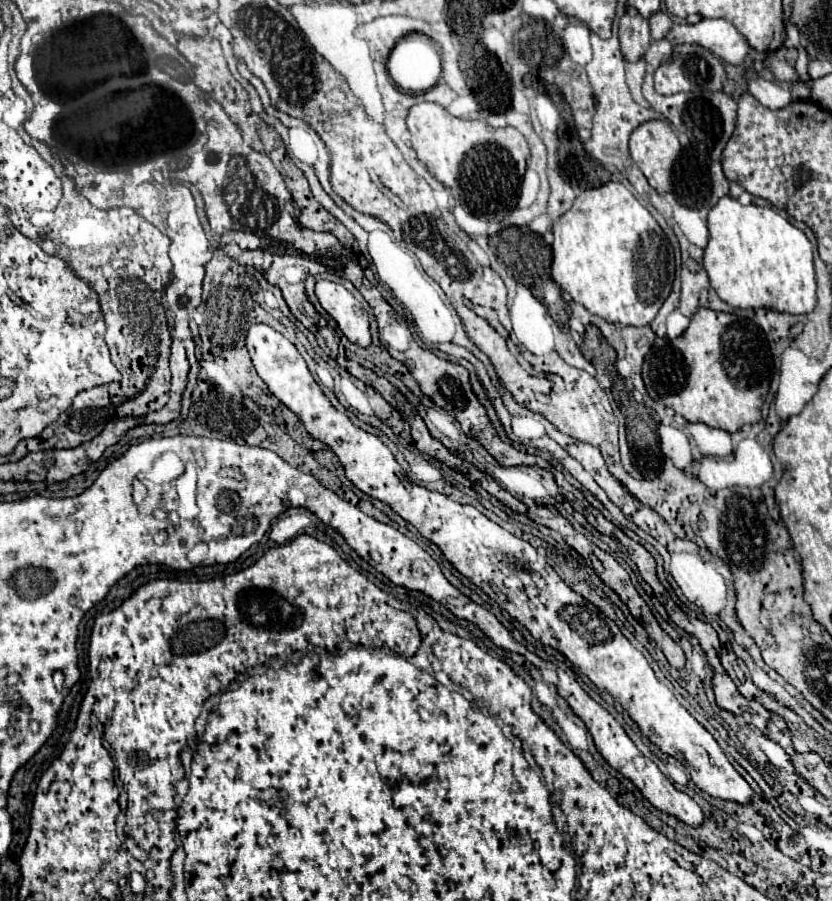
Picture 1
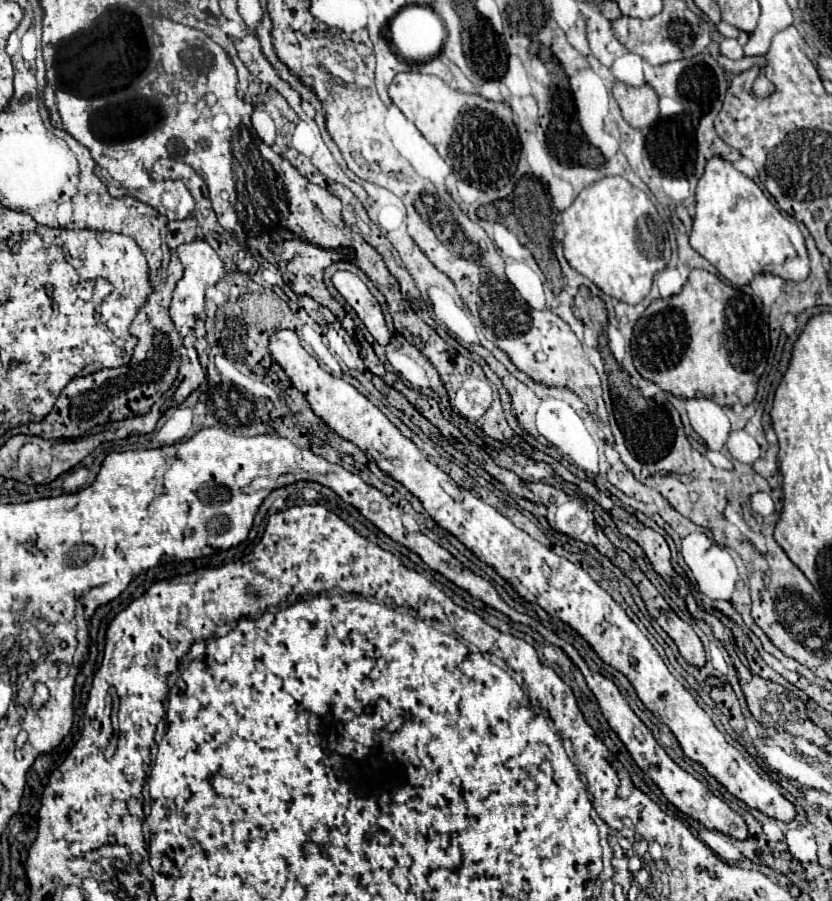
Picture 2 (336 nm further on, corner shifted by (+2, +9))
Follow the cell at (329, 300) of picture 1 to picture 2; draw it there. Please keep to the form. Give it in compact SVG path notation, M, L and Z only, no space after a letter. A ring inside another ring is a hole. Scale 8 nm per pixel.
M338 271L332 277L332 283L336 291L348 301L348 305L356 311L360 321L366 325L370 335L380 343L388 345L390 333L384 323L384 315L380 309L380 303L374 299L374 295L368 291L368 287L362 283L360 277L356 277L350 271Z

